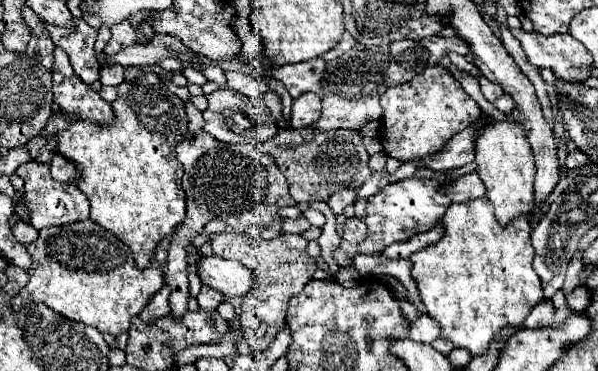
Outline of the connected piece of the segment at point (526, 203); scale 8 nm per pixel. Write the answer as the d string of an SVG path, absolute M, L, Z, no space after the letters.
M495 121L493 125L485 127L477 137L475 163L477 163L479 177L487 187L485 197L493 203L495 217L503 227L509 225L511 219L515 219L515 217L531 215L535 163L533 163L529 141L525 139L521 127L517 127L513 121L505 121L505 123Z

